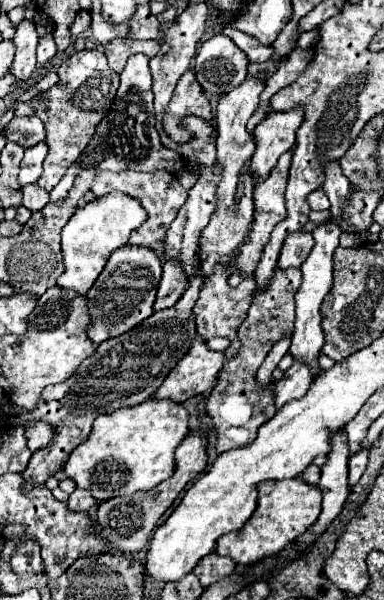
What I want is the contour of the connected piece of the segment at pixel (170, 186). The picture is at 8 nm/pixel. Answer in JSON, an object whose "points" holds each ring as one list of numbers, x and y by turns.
{"points":[[104,170,98,174,98,178,94,180,92,184,92,192,96,198,102,198,106,194,110,194,112,190,118,190,118,192,124,192,132,198,136,198,142,208,148,212,148,220,130,234,130,240,128,244,130,246,146,246,150,250,154,250,158,254,160,260,164,260,164,238,166,238,166,230,170,226,170,222,176,218,180,206,186,202,188,198,188,192,182,188,182,184,178,182,176,174,172,172,166,172,166,170,156,170,156,172,130,172,130,170,124,170,124,172,110,172,110,170]]}

